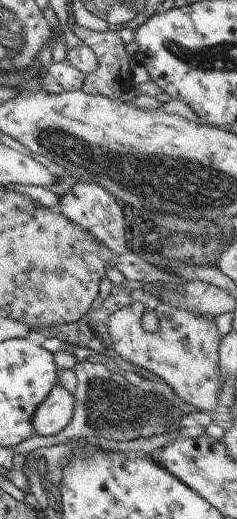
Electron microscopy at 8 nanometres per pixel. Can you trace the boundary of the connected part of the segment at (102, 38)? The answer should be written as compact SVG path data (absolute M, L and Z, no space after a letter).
M77 25L73 26L71 30L81 39L83 44L93 51L95 61L98 63L97 70L84 75L80 90L84 91L85 95L101 95L103 97L109 97L112 100L117 100L121 93L127 93L129 90L130 97L132 96L134 98L138 95L137 84L133 83L129 70L129 62L132 60L125 52L125 45L121 37L119 37L118 32L108 30L106 32L94 32Z

